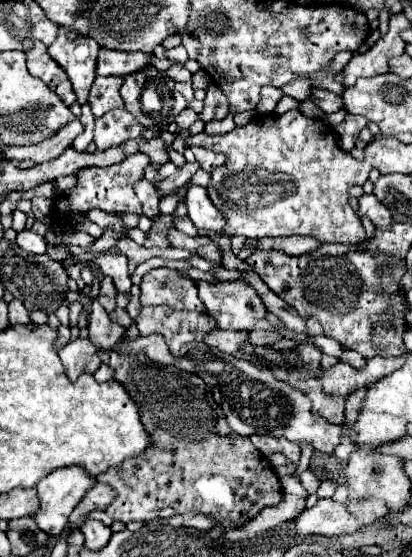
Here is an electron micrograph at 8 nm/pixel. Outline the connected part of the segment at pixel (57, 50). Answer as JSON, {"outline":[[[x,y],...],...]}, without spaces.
{"outline":[[[60,27],[58,39],[48,47],[52,59],[68,73],[76,101],[80,105],[88,101],[88,91],[96,77],[98,51],[100,45],[92,37],[78,37],[74,41],[68,41],[64,27]]]}

